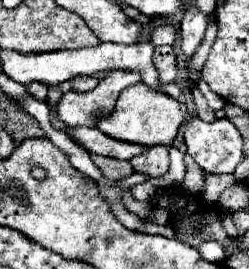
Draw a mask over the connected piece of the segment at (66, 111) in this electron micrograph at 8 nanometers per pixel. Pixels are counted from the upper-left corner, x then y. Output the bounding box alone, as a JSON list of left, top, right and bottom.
[56,70,140,128]

